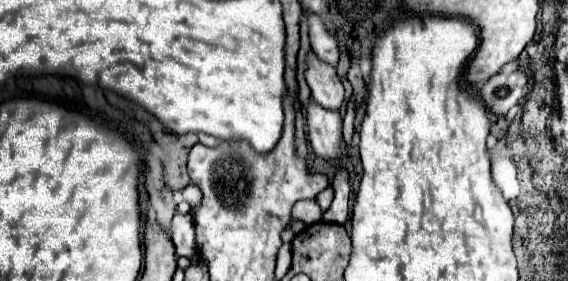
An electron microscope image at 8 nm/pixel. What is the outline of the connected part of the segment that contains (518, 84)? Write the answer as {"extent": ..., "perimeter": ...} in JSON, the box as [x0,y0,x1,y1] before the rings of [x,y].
{"extent":[481,70,531,114],"perimeter":[[[525,70],[515,72],[499,72],[485,82],[481,88],[481,98],[485,106],[489,106],[495,114],[507,114],[513,106],[519,104],[531,90],[529,74]]]}

